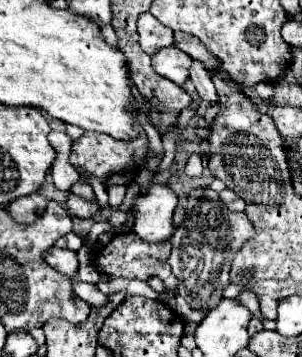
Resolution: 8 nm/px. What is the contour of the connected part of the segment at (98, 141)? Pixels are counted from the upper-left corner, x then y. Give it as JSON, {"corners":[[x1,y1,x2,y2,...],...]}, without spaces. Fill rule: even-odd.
{"corners":[[134,103,132,107,132,115,134,115,134,127,140,131,140,135,132,141,116,141,104,133,92,133,92,131,86,131,80,139,74,141,74,147,72,147,72,153,70,153,70,163,74,167,84,167,90,175,94,175,96,179,100,179,102,183,106,183,106,177,116,173,116,171,126,171,126,169,140,169,140,165,146,161,148,157,148,139,146,139,146,133,142,129,142,125,138,123,138,103]]}

